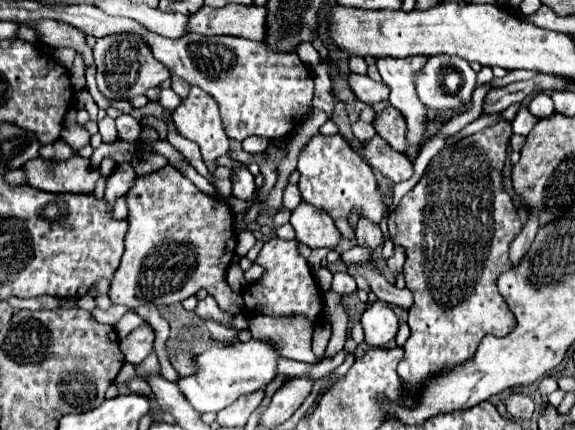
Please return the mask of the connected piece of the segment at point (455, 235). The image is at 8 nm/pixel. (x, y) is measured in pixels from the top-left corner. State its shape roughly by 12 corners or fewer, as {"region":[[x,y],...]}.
{"region":[[511,123],[445,145],[389,215],[415,295],[403,403],[515,319]]}

